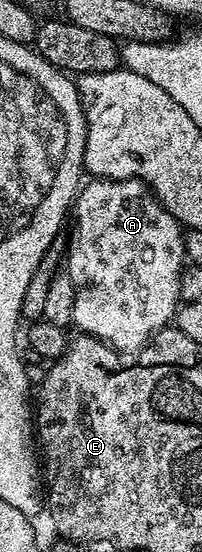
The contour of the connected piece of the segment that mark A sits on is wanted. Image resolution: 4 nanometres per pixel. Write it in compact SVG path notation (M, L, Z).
M96 179L84 182L79 188L75 202L69 211L69 231L71 236L67 239L67 251L65 247L65 273L73 281L75 286L75 300L73 301L72 324L84 335L91 335L99 339L109 347L114 347L120 353L132 351L138 353L151 342L152 335L168 326L174 320L175 312L180 306L179 276L183 273L185 256L183 254L184 228L173 216L160 205L158 199L152 195L150 189L139 179Z

